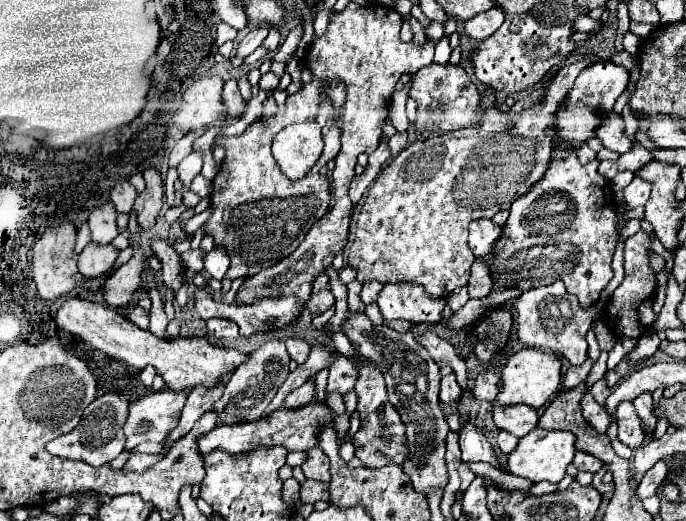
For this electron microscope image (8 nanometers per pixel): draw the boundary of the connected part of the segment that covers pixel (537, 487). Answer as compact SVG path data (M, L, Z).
M542 481L539 483L534 483L529 489L530 494L533 496L541 496L547 493L552 493L557 490L557 485L549 483L547 481Z

